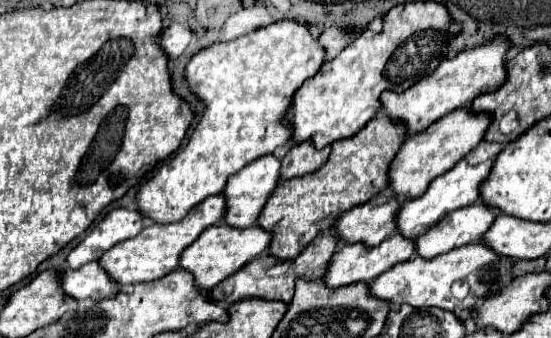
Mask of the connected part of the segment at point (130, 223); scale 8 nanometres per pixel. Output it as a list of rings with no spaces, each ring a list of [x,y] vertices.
[[[280,20],[194,54],[184,76],[190,92],[204,104],[202,120],[196,124],[186,146],[166,160],[154,178],[140,186],[136,194],[138,210],[110,210],[94,228],[90,228],[90,232],[86,232],[82,242],[72,248],[66,258],[68,266],[78,268],[92,262],[110,250],[110,246],[136,236],[148,224],[146,218],[156,224],[182,220],[190,208],[208,196],[220,194],[232,174],[290,142],[290,128],[284,120],[288,106],[304,80],[318,72],[322,58],[324,48],[318,44],[310,28],[296,20]]]

